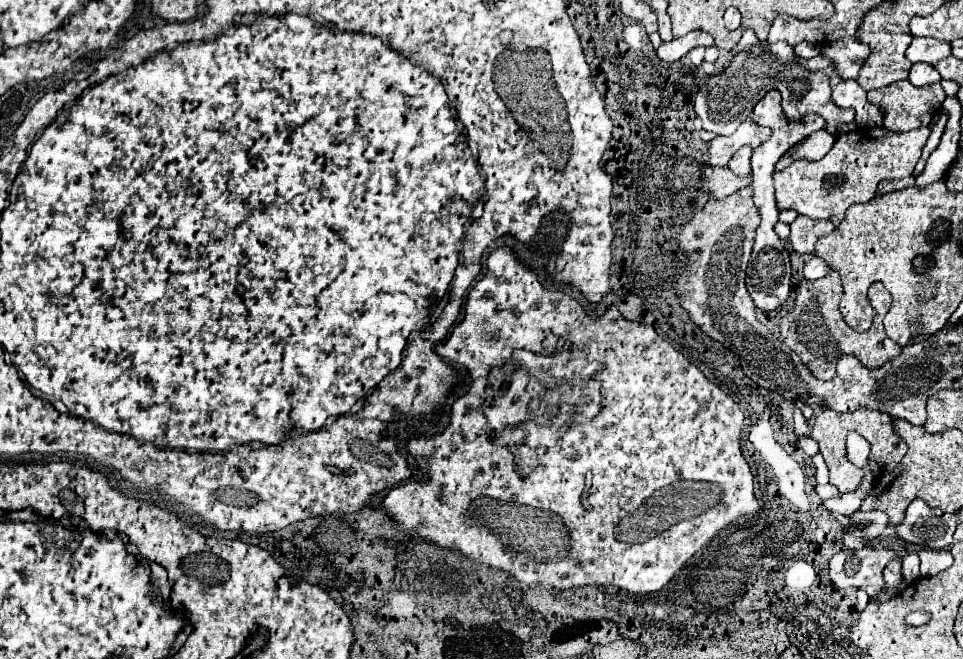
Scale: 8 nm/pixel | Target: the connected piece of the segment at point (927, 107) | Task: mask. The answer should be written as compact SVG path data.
M899 80L899 82L893 82L891 86L885 86L885 88L879 88L879 90L871 90L867 94L869 102L879 106L881 112L883 112L883 126L887 130L893 130L893 132L909 132L909 130L915 130L915 128L921 128L921 126L929 126L931 118L941 110L941 104L943 100L947 98L941 84L931 84L931 86L913 86L909 80Z

